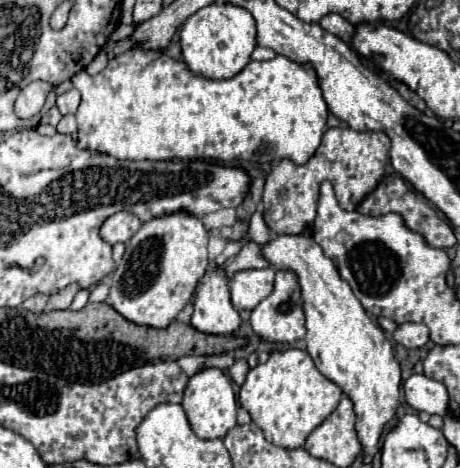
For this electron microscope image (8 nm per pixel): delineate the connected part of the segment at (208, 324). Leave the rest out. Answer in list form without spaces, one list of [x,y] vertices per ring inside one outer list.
[[[212,267],[204,273],[196,287],[192,327],[202,333],[230,335],[240,327],[240,315],[230,301],[230,279],[222,269]]]

